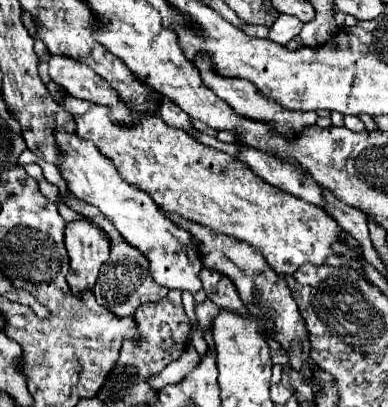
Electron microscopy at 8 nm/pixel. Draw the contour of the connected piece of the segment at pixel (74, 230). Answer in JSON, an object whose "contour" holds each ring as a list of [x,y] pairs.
{"contour":[[[78,219],[66,223],[64,243],[70,257],[68,285],[76,295],[80,295],[80,291],[94,287],[98,269],[108,259],[110,241],[104,231],[84,219]]]}

